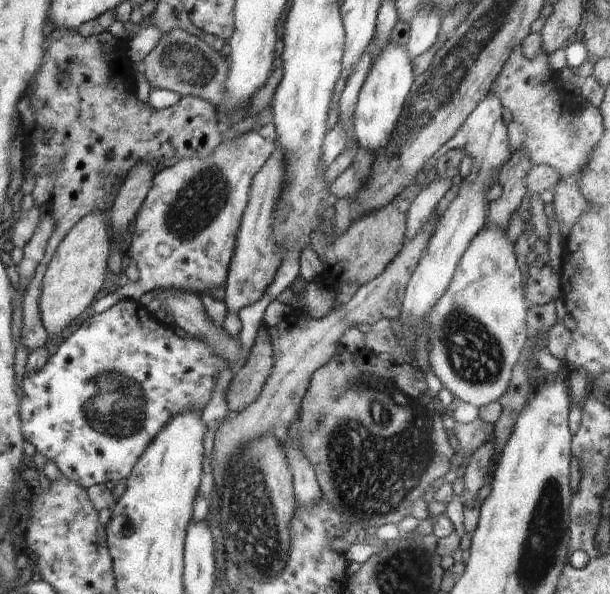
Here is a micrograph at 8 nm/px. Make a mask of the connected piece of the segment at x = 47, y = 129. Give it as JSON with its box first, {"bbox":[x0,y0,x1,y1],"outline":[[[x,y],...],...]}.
{"bbox":[20,28,222,352],"outline":[[[51,28],[48,33],[48,58],[44,58],[44,66],[40,66],[36,82],[32,82],[32,94],[28,94],[28,100],[24,96],[24,102],[20,102],[20,122],[24,126],[22,133],[25,139],[23,161],[28,162],[28,174],[35,177],[50,174],[54,182],[50,200],[45,205],[45,210],[50,212],[54,220],[54,232],[48,241],[44,258],[27,285],[22,303],[20,338],[26,348],[30,349],[29,352],[42,348],[49,337],[40,314],[42,280],[48,263],[64,236],[87,214],[110,208],[121,187],[121,181],[136,163],[154,162],[158,165],[170,158],[204,158],[212,154],[221,143],[222,126],[216,116],[216,107],[210,102],[184,95],[173,106],[161,110],[148,108],[141,102],[135,95],[136,69],[127,51],[127,42],[107,31],[86,38],[79,30]]]}

